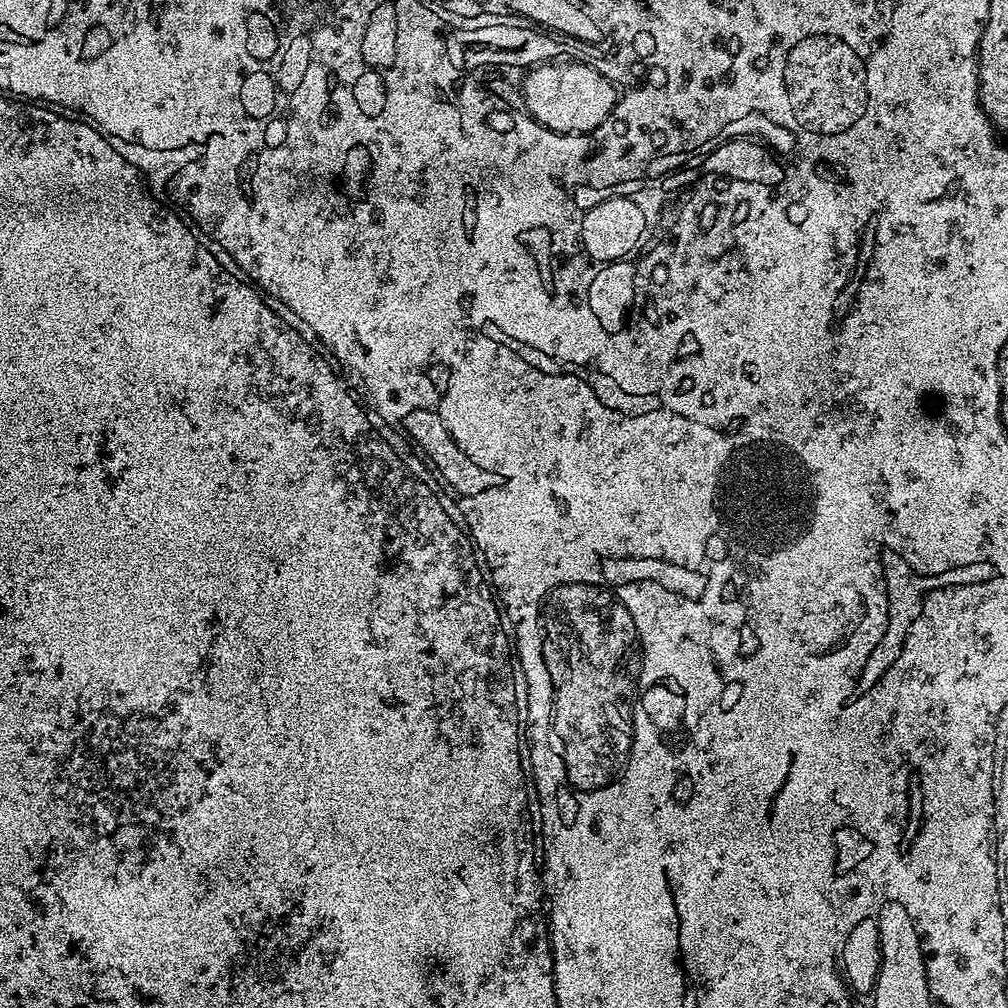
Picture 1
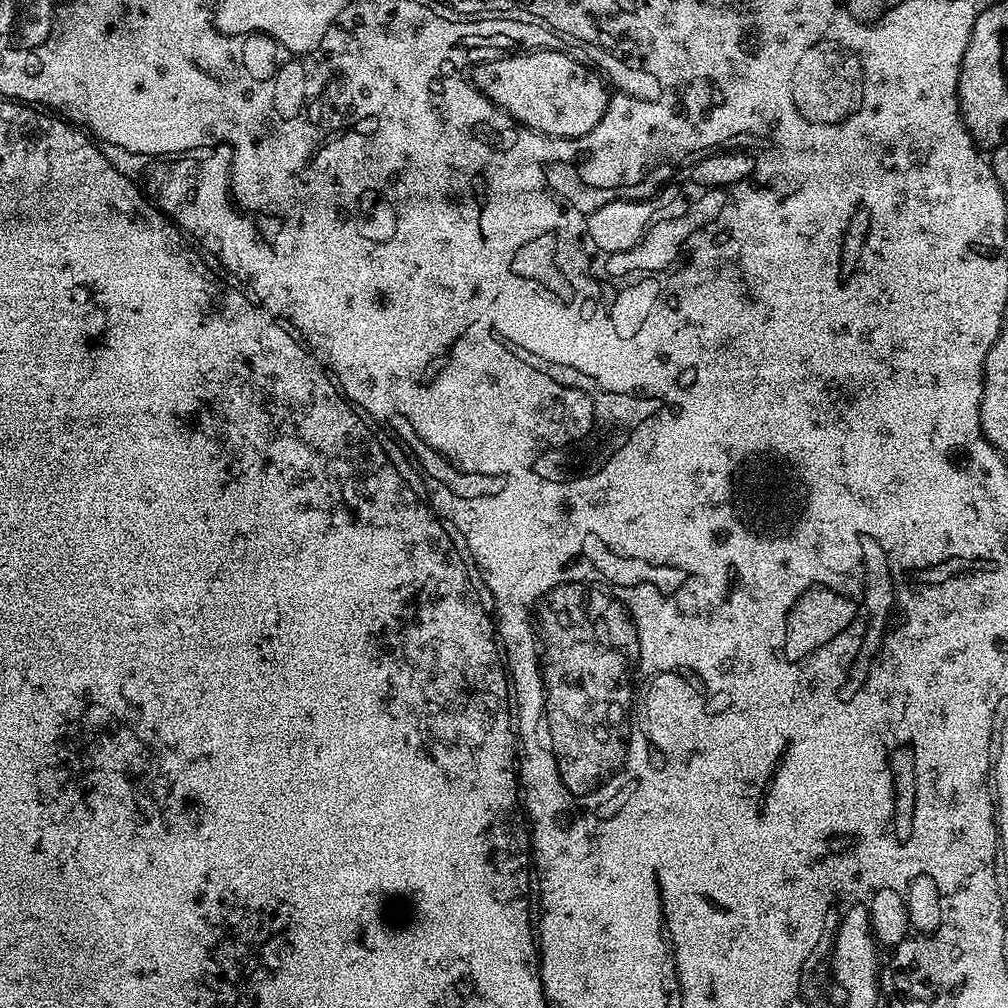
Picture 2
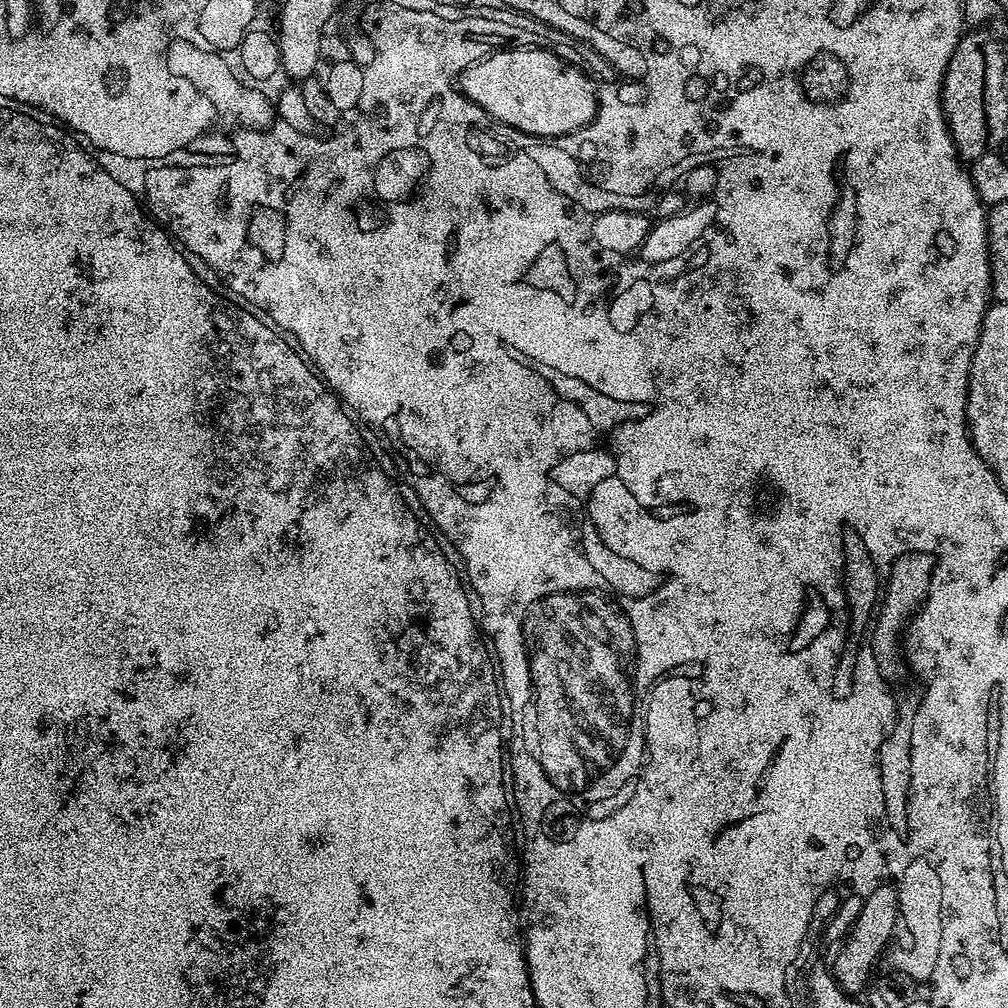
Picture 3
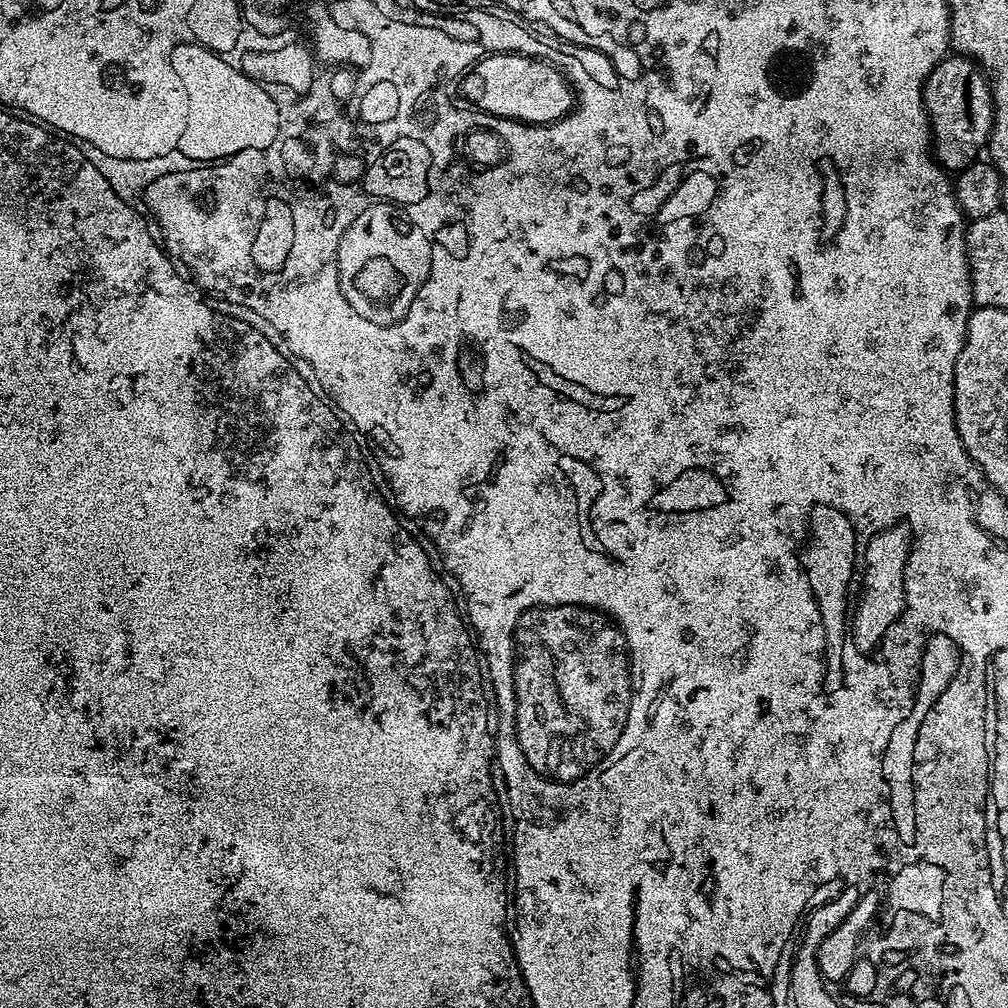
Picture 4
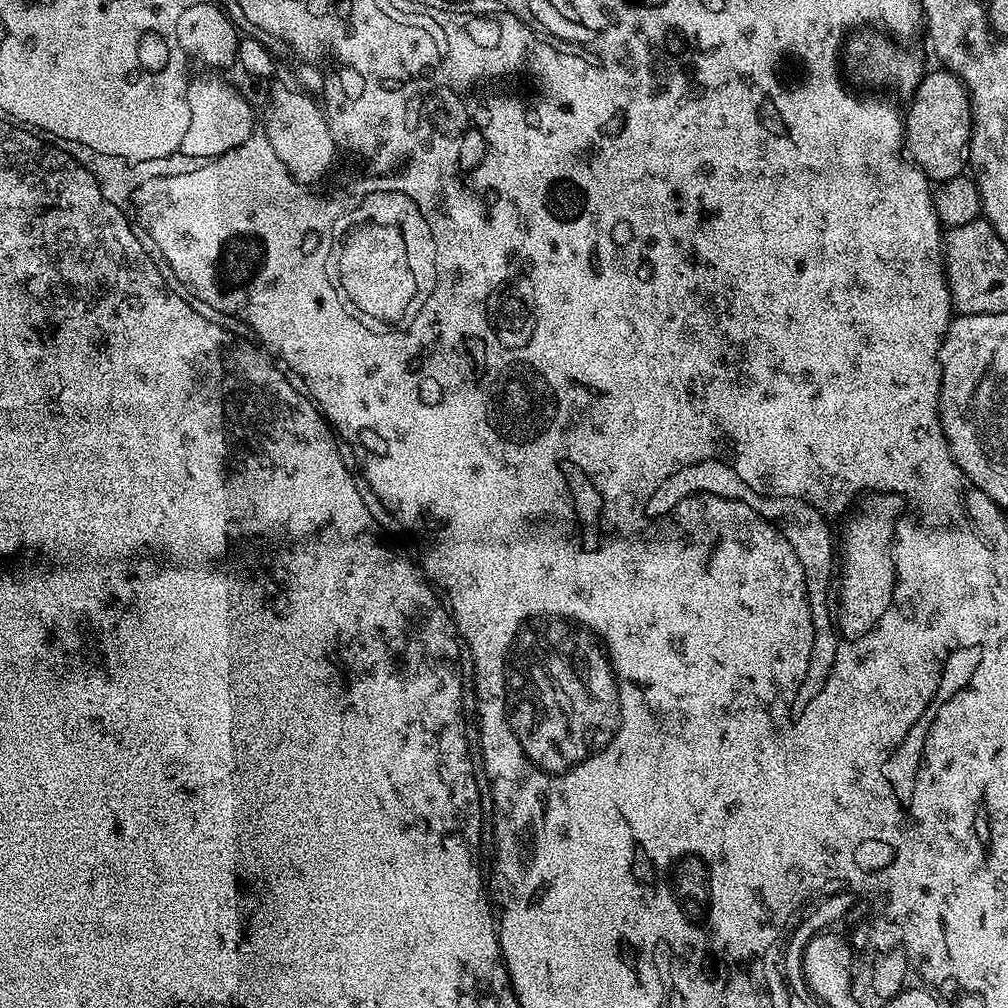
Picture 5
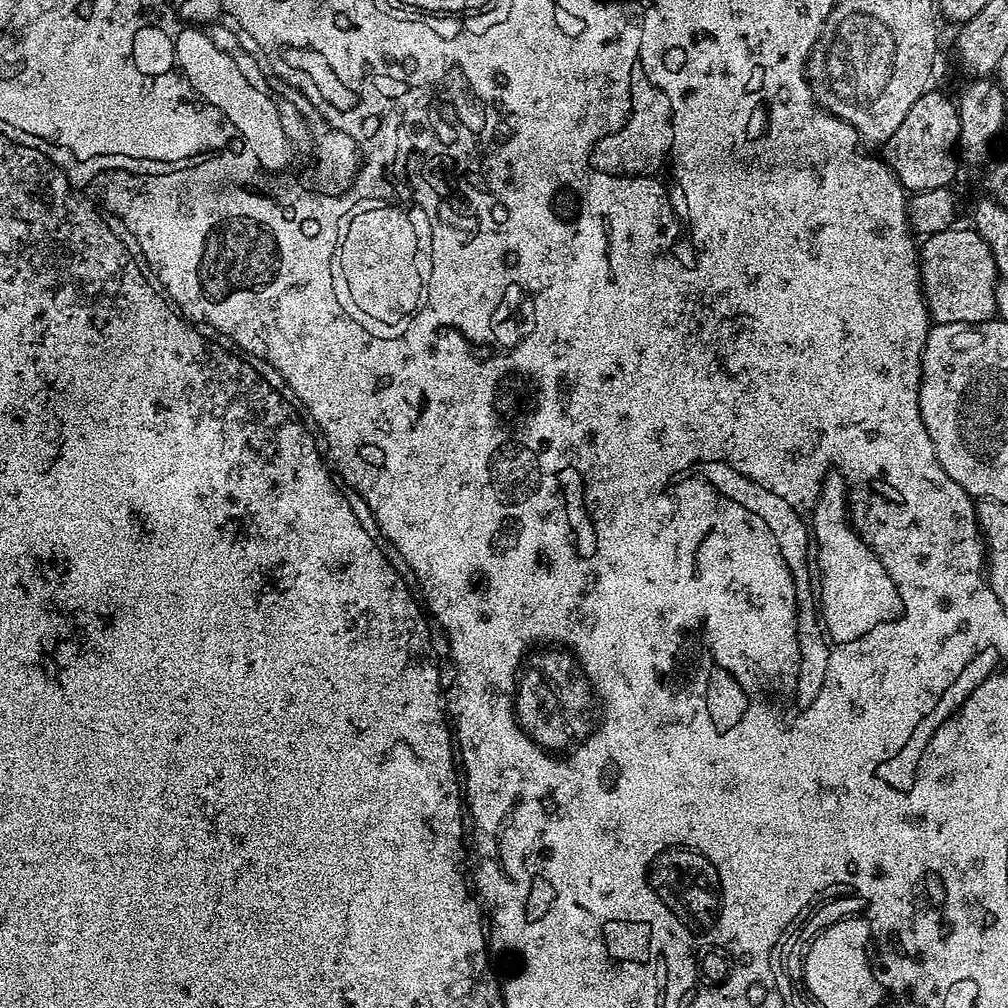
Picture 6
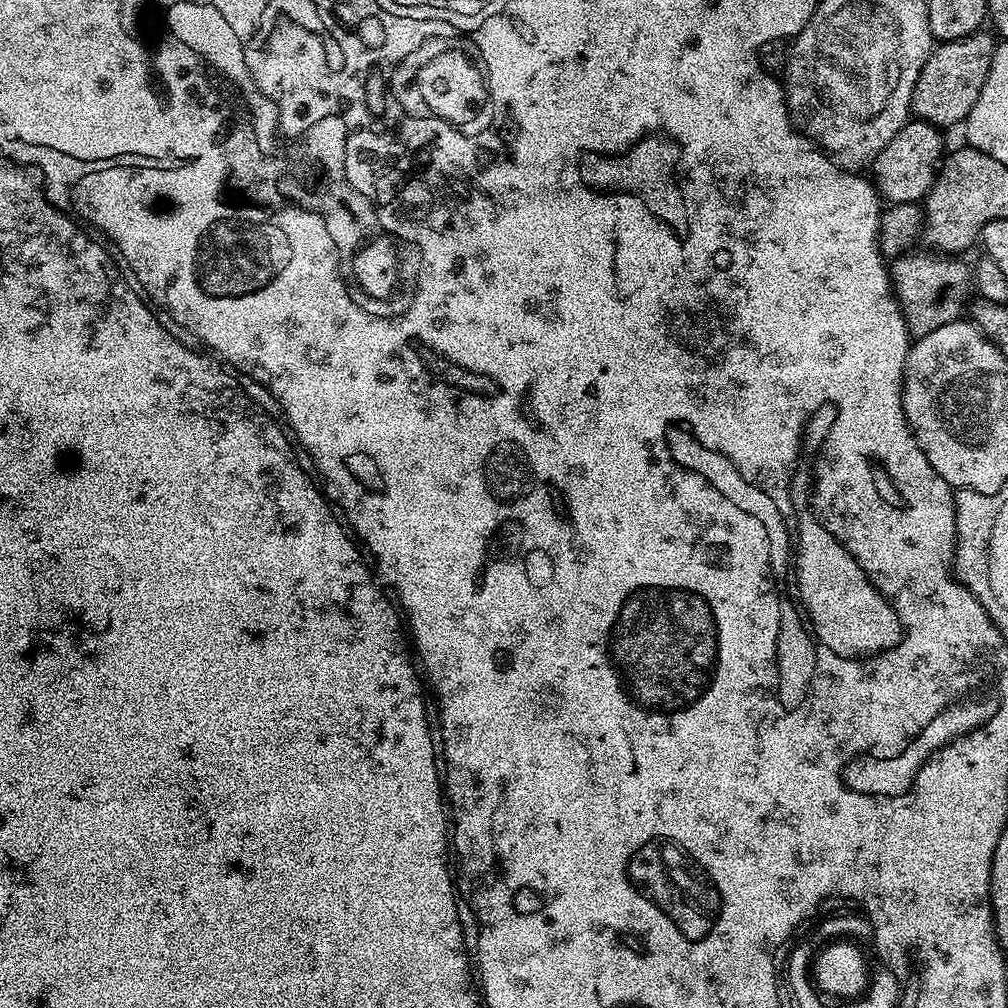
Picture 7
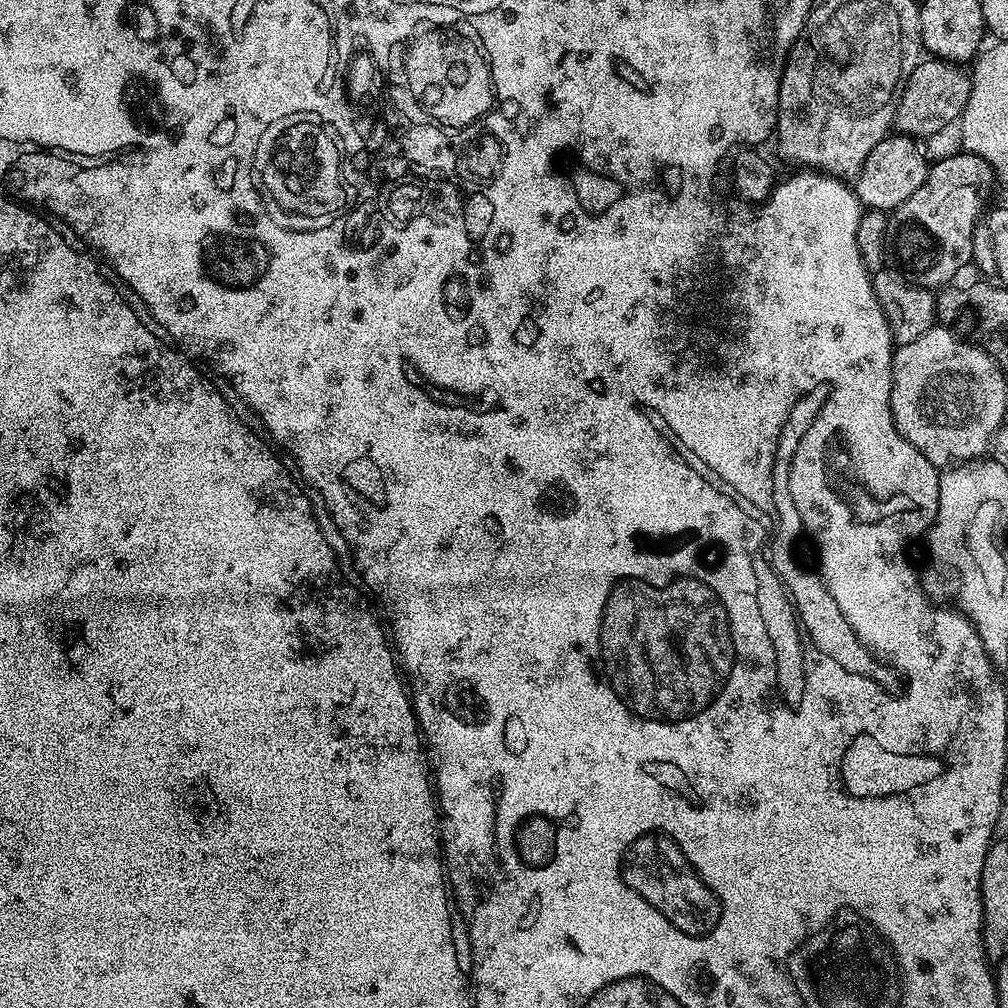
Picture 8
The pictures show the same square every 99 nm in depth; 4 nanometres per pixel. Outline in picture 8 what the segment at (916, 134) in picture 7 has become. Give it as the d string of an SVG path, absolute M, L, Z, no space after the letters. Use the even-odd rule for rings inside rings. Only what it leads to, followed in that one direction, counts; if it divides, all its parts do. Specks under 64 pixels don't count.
M889 134L874 146L874 150L870 150L870 158L866 158L860 175L854 180L855 194L865 209L891 213L893 208L902 206L922 182L926 182L930 159L920 149L920 144L919 139L911 136Z

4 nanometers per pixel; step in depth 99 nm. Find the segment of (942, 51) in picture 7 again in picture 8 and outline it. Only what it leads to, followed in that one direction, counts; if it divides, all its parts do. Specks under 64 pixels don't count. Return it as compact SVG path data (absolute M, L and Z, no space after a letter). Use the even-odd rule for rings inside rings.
M924 58L914 74L910 74L908 85L904 88L902 98L898 102L898 110L894 121L897 133L913 138L936 136L943 128L948 128L959 121L966 110L966 102L970 98L972 77L964 72L959 63L939 58Z

